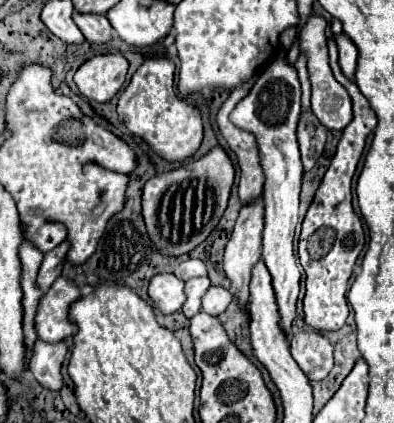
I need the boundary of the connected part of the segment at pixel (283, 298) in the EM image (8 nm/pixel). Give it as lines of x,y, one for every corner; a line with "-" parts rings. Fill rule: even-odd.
287,56
271,62
255,80
249,94
231,112
231,122
245,132
251,132
259,148
259,164
265,176
263,182
263,206
265,206
265,228
263,228
263,262
273,278
273,290
279,306
279,326
289,336
291,322
297,310
299,296
299,268
293,254
293,232
297,226
299,192
303,178
301,152
297,142
297,124
301,116
301,86
295,66
289,64

